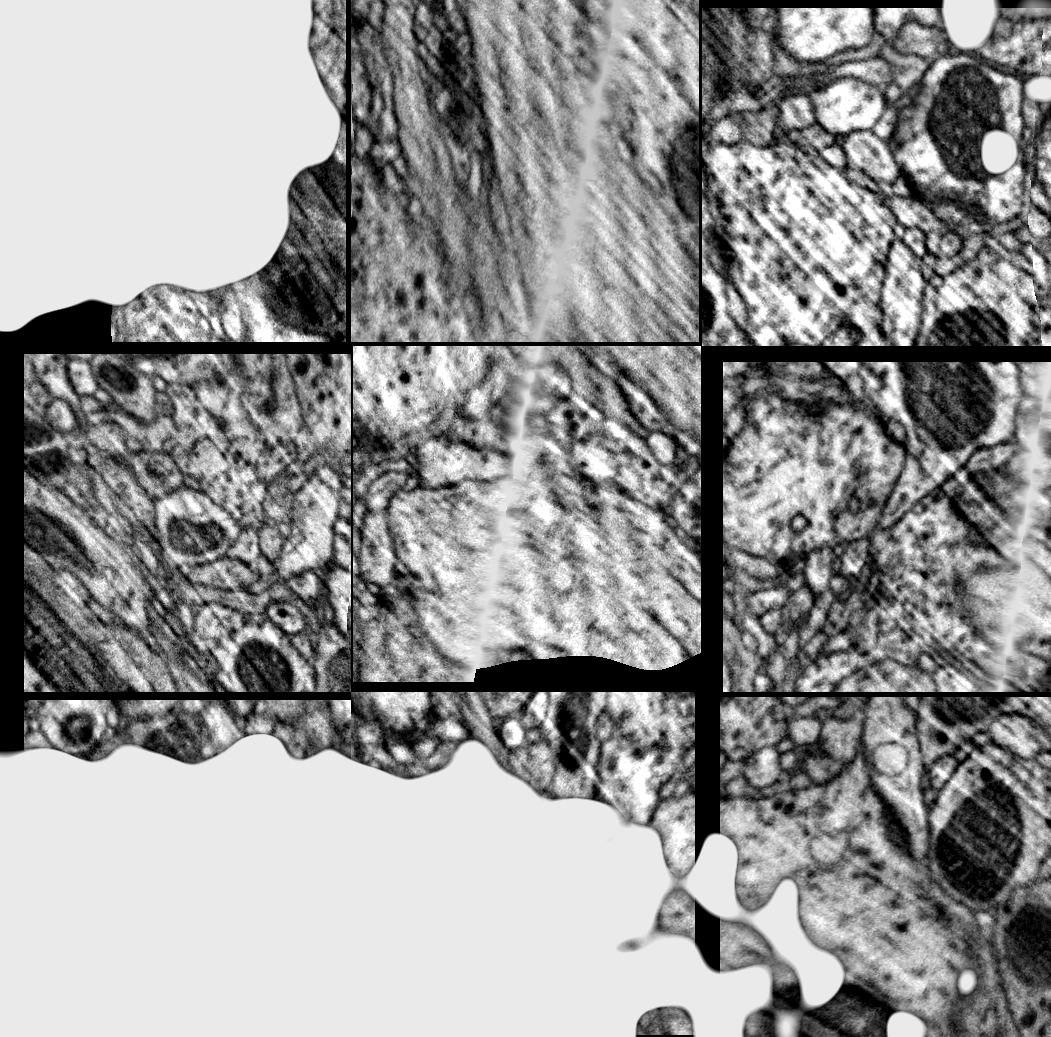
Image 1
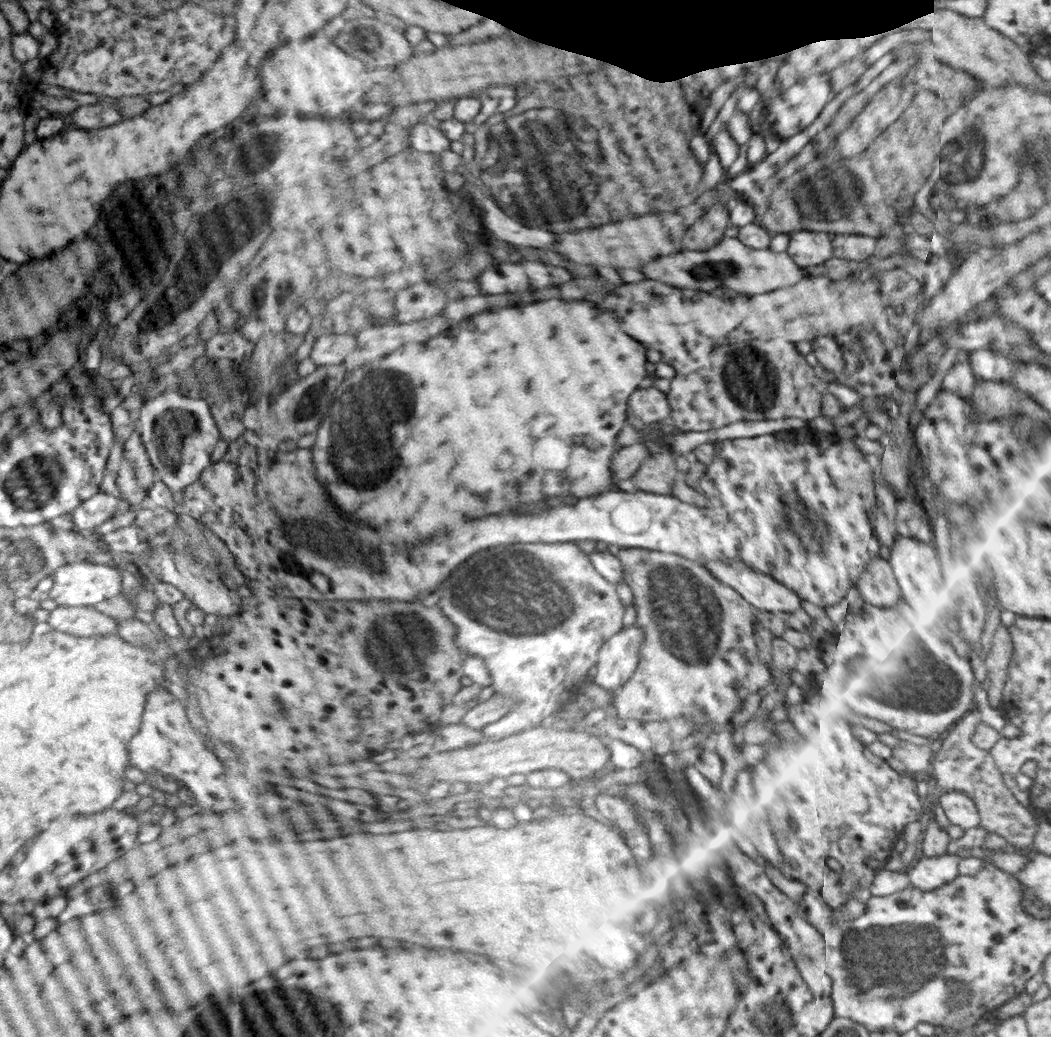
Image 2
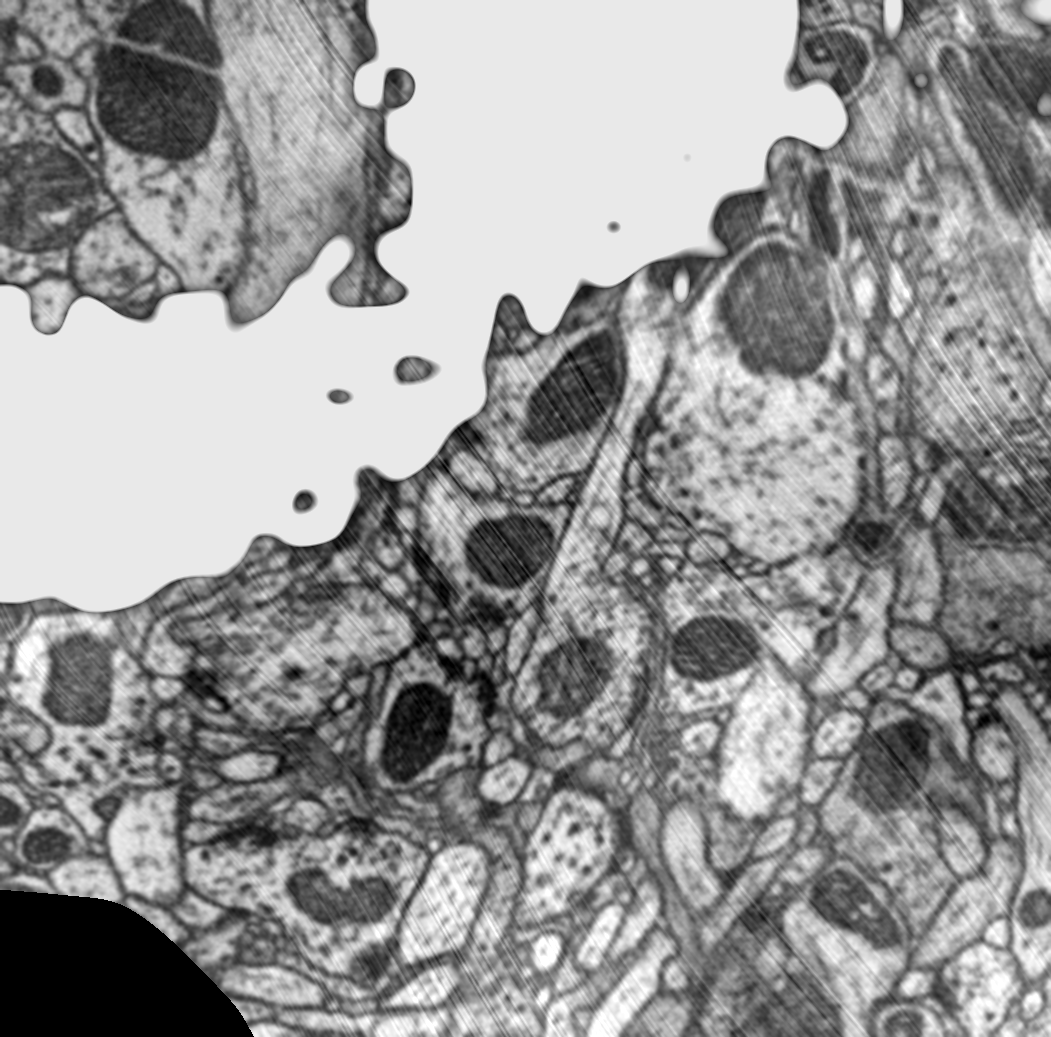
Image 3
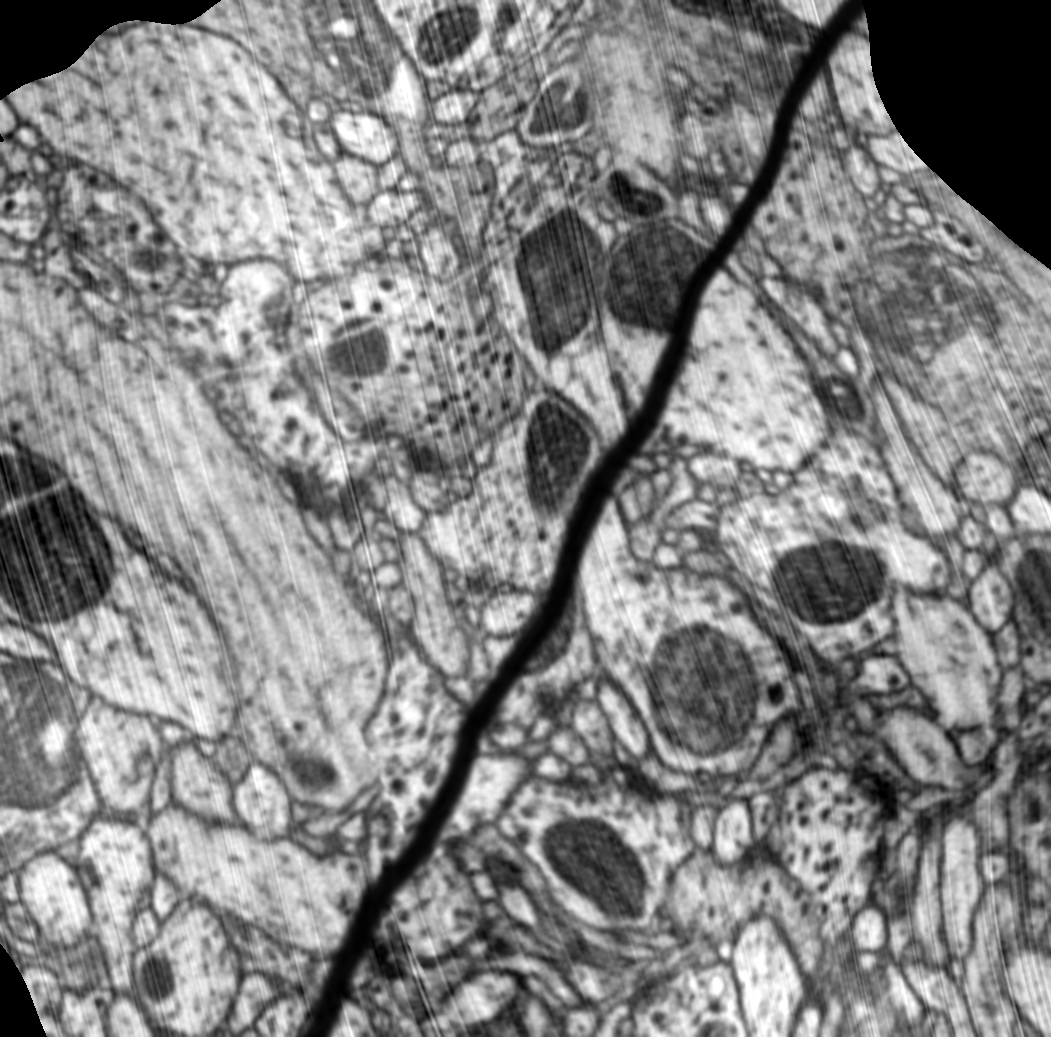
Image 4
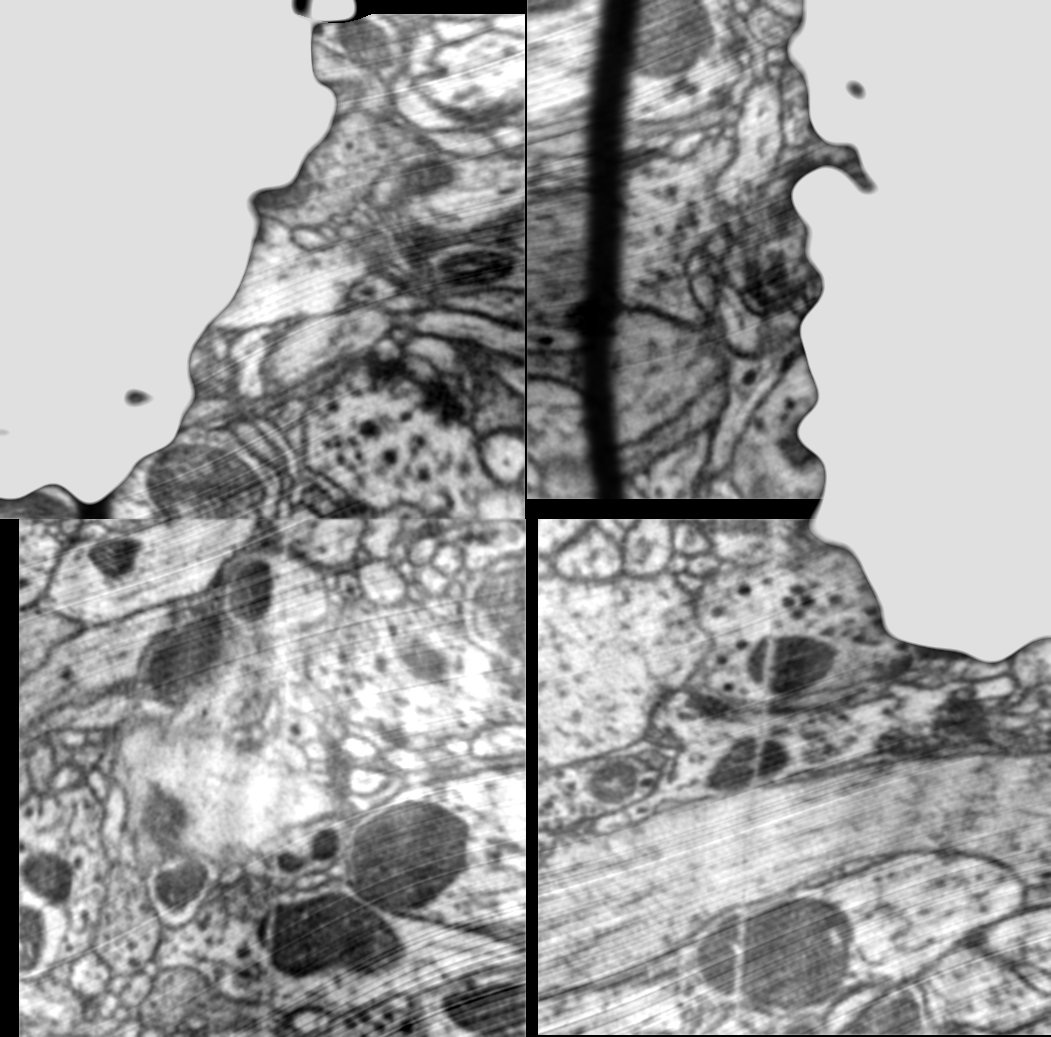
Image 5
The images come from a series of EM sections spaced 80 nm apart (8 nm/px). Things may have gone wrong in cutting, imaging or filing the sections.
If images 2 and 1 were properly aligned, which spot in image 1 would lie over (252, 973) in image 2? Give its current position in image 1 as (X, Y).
(661, 214)

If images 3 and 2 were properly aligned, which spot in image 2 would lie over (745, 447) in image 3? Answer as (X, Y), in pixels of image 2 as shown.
(511, 402)

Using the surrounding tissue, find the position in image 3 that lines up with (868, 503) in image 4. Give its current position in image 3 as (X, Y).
(809, 614)

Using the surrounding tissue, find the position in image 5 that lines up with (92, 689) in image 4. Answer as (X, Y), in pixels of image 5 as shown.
(908, 977)

